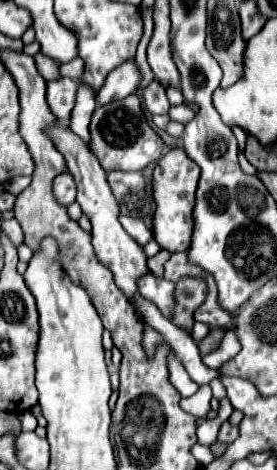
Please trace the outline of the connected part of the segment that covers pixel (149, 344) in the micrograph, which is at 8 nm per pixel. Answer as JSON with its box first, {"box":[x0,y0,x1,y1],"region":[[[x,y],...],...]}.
{"box":[143,324,165,356],"region":[[[145,324],[143,348],[147,350],[147,354],[149,354],[149,356],[153,356],[153,352],[155,352],[155,346],[157,346],[157,344],[161,344],[161,342],[165,342],[165,338],[163,338],[159,332],[155,332],[151,326],[147,326],[147,324]]]}

